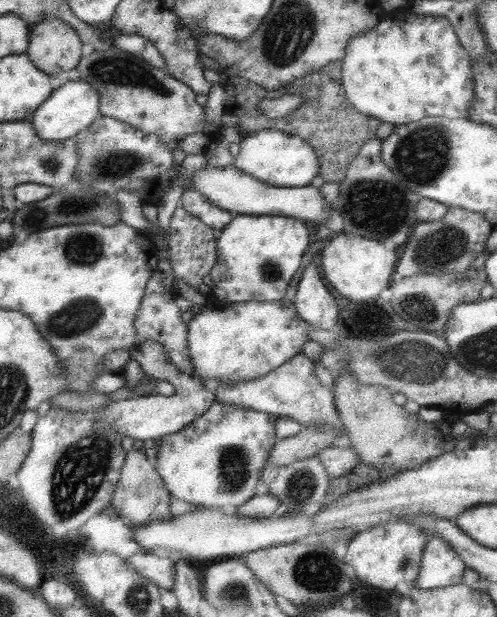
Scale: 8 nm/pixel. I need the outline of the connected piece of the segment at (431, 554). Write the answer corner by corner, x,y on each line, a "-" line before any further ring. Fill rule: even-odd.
430,536
421,554
415,586
420,590
444,588
461,582
466,565
442,538

